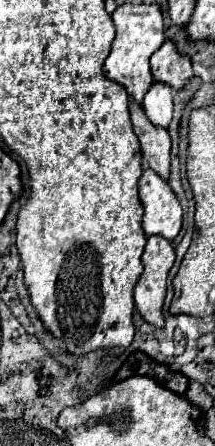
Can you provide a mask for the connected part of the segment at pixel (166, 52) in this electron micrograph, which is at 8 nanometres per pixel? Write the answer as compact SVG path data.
M167 38L161 48L151 56L151 72L159 82L169 84L173 90L181 90L187 78L193 76L189 56L177 50L175 40Z

